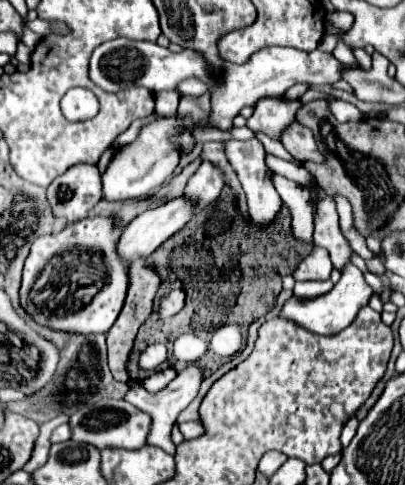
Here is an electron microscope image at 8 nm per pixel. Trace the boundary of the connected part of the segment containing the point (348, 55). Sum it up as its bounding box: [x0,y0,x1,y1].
[334,43,356,65]

